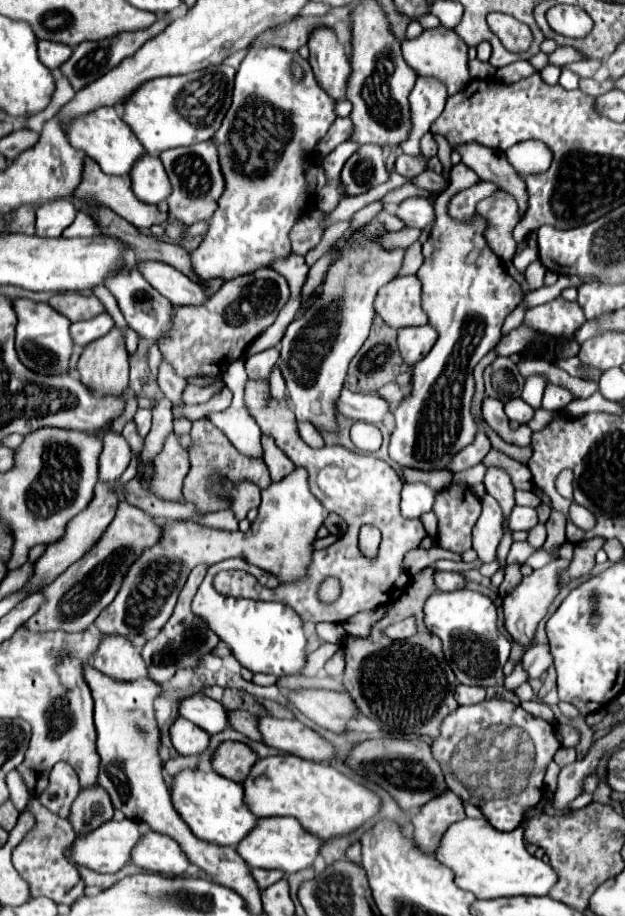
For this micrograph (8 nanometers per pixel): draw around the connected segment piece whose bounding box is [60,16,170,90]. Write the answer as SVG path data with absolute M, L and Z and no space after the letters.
M158 16L158 22L152 24L152 28L144 28L144 30L136 30L136 32L120 32L112 38L104 38L100 42L82 42L72 56L68 58L68 62L64 62L64 66L60 68L64 72L64 76L70 80L70 84L74 86L74 90L82 90L84 86L92 84L96 78L104 76L106 72L110 72L112 68L116 68L116 64L120 64L122 60L130 58L136 54L136 50L146 44L150 38L154 38L156 34L160 34L166 26L168 26L170 18L168 16Z

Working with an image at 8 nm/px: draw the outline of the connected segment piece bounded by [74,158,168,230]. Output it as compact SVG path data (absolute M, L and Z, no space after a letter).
M84 158L84 168L82 168L82 180L80 186L74 190L74 198L78 200L98 200L102 204L108 204L108 208L112 208L118 216L122 216L124 220L128 220L130 224L134 224L140 230L148 230L152 224L162 224L166 222L168 214L162 214L156 204L146 204L140 202L132 190L130 190L130 178L128 176L108 176L100 170L100 166L96 162L92 162L92 158Z

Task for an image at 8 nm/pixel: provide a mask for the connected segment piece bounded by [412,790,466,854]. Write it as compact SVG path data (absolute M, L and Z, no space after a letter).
M446 790L444 794L426 802L418 810L418 814L412 818L412 824L416 828L414 840L424 852L434 854L444 830L450 824L460 822L464 818L466 818L466 814L464 814L462 800L454 792Z

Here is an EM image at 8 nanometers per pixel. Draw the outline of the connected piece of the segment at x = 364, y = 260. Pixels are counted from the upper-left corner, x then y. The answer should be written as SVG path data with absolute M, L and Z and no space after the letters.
M372 222L354 234L346 234L340 258L330 266L328 276L322 282L322 296L304 314L294 318L280 342L282 352L278 366L284 374L296 418L330 434L338 434L340 430L336 422L336 400L344 386L350 360L368 338L376 316L376 292L390 282L402 266L402 248L384 250L376 242L376 236L382 232L384 228L378 222Z

